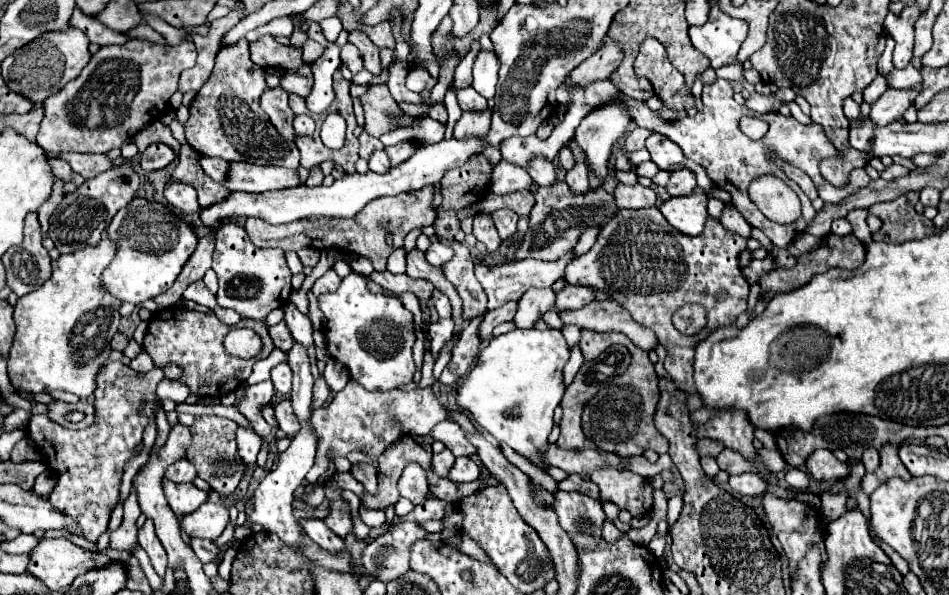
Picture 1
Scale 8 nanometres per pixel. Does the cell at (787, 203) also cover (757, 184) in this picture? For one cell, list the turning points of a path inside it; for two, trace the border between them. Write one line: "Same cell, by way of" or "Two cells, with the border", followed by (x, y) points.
Same cell, by way of (769, 199)

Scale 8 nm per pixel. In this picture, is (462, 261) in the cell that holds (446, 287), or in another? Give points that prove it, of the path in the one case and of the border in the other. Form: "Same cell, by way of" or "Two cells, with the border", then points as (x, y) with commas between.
Two cells, with the border (443, 268), (446, 279), (454, 285), (462, 298), (463, 319), (465, 320)

